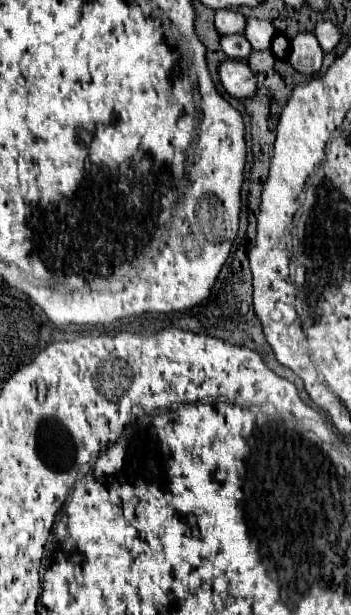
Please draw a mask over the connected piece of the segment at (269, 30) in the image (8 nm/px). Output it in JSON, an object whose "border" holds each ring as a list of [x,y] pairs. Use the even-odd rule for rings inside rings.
{"border":[[[249,20],[245,28],[245,36],[251,42],[253,50],[269,50],[277,32],[269,20]]]}

